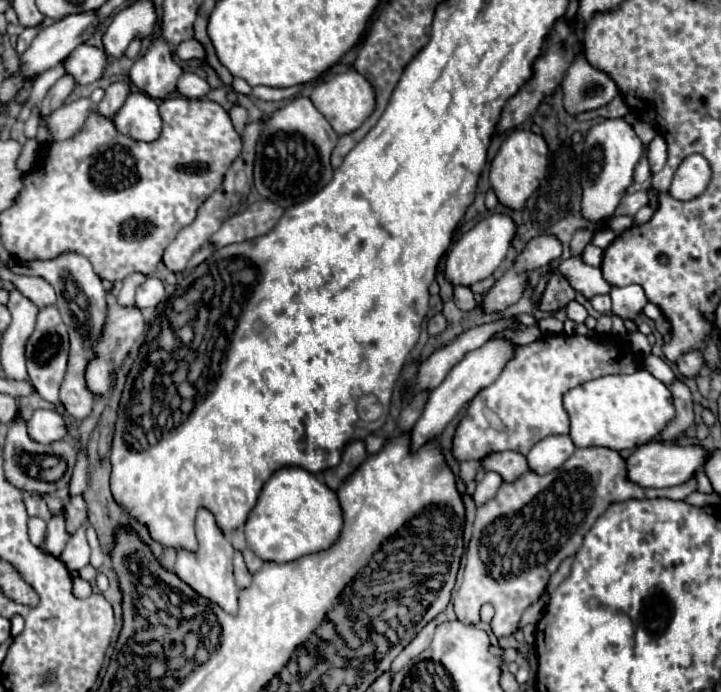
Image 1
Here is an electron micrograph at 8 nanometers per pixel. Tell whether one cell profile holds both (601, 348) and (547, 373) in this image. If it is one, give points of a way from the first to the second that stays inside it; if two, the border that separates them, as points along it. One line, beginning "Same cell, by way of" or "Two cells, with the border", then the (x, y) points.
Same cell, by way of (580, 359), (567, 363), (551, 366)

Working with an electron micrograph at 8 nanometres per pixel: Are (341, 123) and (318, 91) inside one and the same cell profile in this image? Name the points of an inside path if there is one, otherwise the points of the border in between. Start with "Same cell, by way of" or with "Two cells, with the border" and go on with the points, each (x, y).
Same cell, by way of (329, 107)

